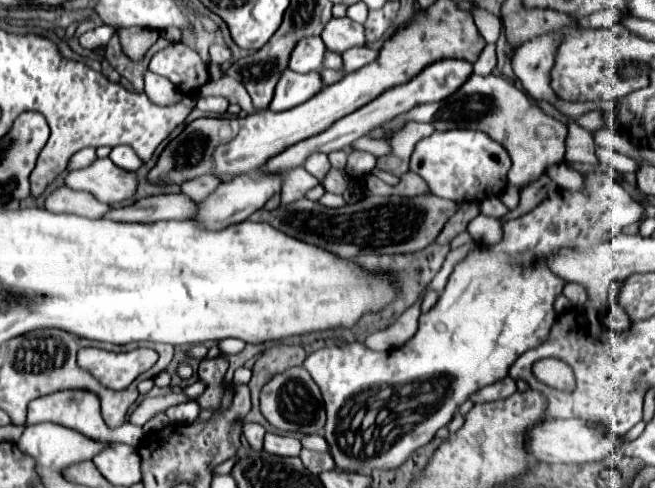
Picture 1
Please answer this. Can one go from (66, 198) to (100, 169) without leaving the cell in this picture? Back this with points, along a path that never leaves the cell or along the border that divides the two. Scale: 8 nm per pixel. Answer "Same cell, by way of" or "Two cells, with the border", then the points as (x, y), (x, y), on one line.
Two cells, with the border (64, 186), (69, 187), (74, 191), (83, 191), (91, 193), (92, 195), (94, 195), (94, 197), (97, 197), (102, 203), (107, 203), (112, 207)

